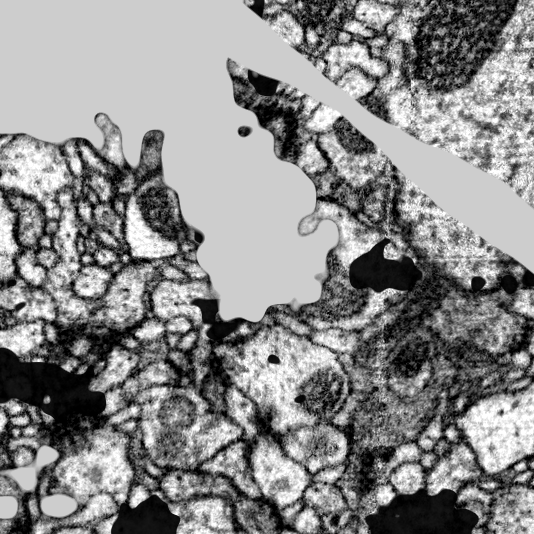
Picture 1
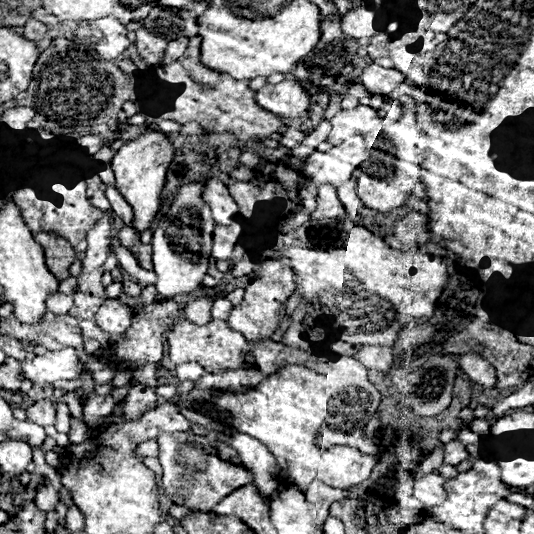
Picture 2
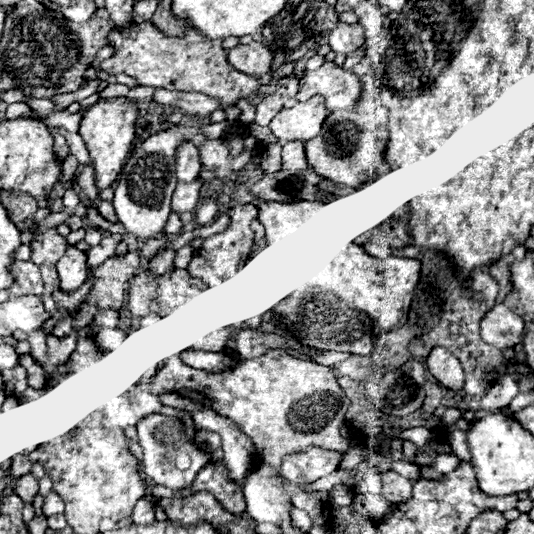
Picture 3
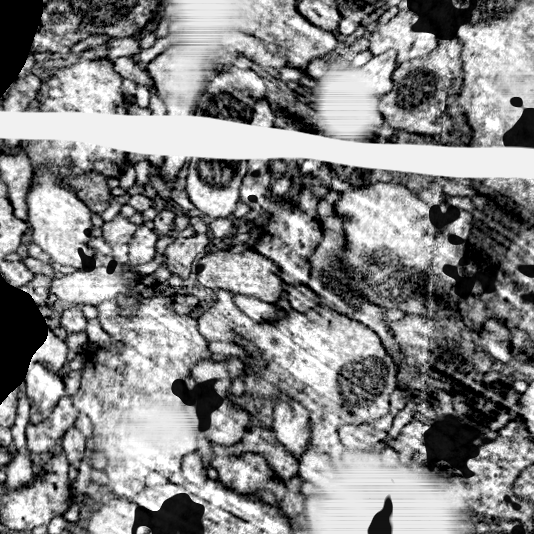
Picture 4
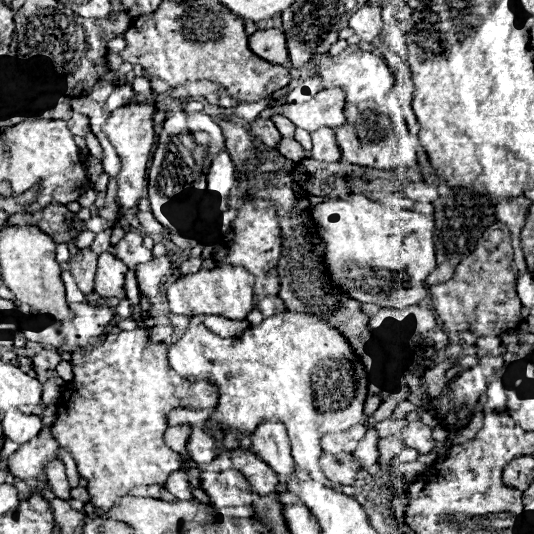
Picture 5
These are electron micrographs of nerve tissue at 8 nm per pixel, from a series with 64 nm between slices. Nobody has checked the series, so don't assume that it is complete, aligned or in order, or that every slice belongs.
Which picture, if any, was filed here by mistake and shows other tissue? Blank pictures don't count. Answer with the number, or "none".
none

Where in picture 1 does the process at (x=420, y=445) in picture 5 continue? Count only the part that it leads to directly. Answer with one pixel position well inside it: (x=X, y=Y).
(x=409, y=480)

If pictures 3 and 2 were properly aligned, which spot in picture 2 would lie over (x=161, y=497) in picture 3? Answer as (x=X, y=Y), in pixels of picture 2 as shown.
(x=186, y=520)

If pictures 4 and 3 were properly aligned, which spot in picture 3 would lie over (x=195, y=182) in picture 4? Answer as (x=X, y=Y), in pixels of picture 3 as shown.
(x=125, y=199)

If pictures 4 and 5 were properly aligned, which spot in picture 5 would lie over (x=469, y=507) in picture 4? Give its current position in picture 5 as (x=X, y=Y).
(x=454, y=503)

